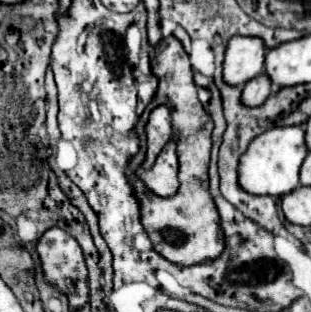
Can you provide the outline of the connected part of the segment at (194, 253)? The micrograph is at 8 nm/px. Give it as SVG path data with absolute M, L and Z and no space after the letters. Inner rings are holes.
M167 36L149 54L151 70L159 78L159 88L167 94L171 106L171 118L175 132L179 134L179 192L169 198L153 194L143 180L129 168L127 176L141 200L141 222L153 242L153 248L173 264L193 266L205 260L215 260L225 250L225 236L219 226L219 212L209 194L209 154L213 120L197 98L197 86L193 82L193 70L183 44L175 36Z

